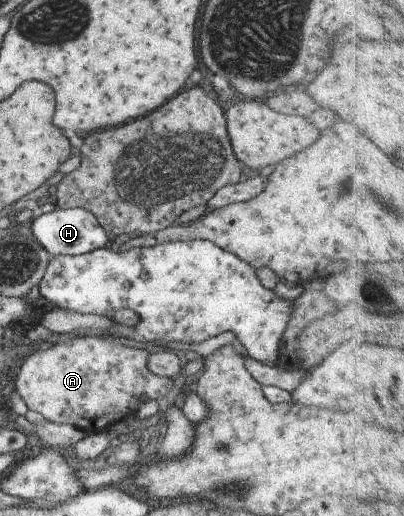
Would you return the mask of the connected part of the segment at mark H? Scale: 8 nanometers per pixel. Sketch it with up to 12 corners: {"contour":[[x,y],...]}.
{"contour":[[56,208],[30,220],[50,255],[102,248],[106,232],[82,208]]}

